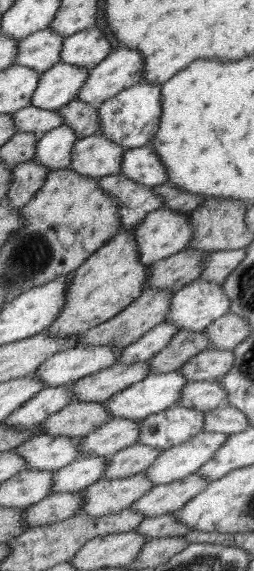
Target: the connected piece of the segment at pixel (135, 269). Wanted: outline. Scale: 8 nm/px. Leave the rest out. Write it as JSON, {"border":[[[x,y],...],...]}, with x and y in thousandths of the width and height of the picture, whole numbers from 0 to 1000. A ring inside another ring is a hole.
{"border":[[[476,403],[287,476],[260,501],[256,529],[224,560],[177,581],[217,590],[319,587],[469,550],[555,518],[594,464],[563,464],[524,403]]]}

